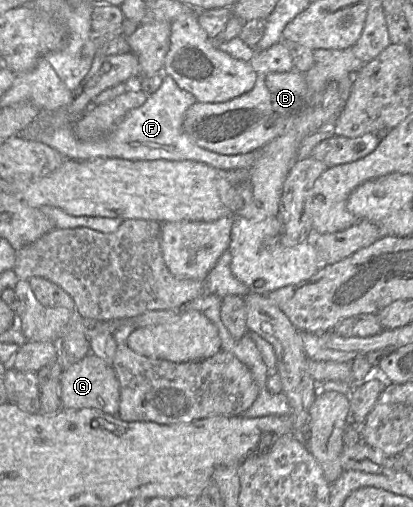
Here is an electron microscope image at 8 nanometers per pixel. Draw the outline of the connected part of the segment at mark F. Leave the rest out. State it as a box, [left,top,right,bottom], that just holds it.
[25,75,257,170]

